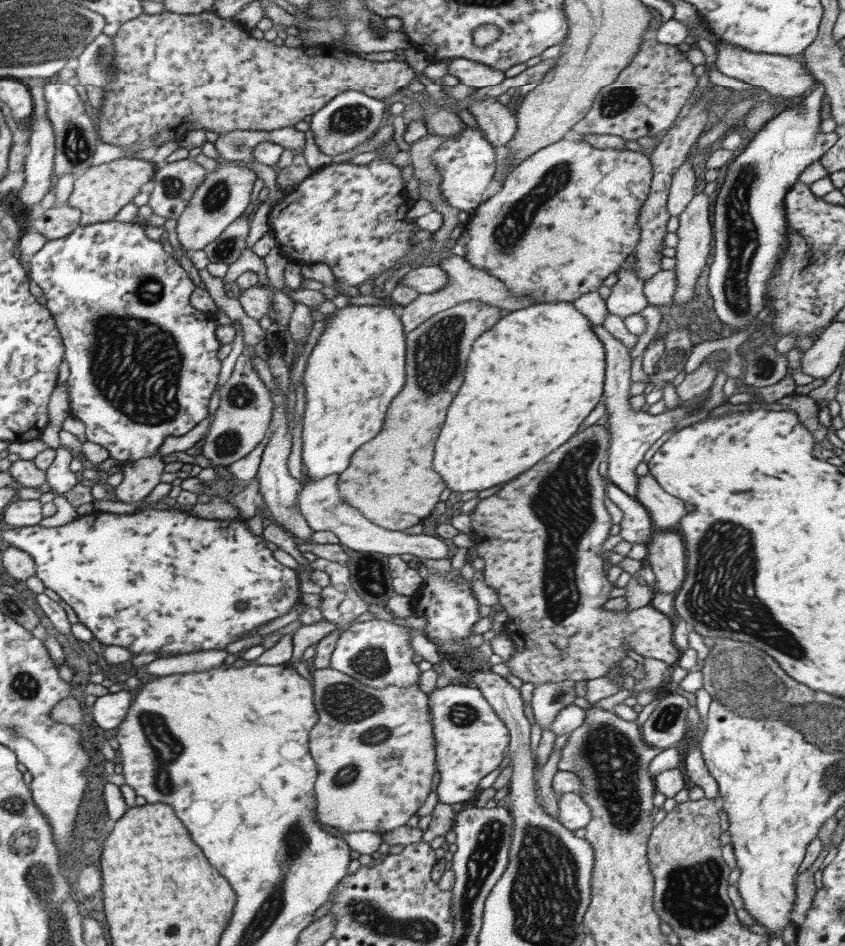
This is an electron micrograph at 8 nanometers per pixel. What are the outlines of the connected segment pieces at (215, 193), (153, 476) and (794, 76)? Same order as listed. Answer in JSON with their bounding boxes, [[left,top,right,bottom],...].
[[176,164,256,251],[114,455,164,504],[715,39,812,100]]

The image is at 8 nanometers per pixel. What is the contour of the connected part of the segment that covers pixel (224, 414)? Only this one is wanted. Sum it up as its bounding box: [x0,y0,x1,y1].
[200,355,274,465]

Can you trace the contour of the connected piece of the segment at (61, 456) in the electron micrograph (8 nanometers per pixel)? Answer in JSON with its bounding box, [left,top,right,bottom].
[45,447,77,496]

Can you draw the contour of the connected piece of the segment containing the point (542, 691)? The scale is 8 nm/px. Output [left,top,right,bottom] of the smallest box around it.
[531,680,576,730]

